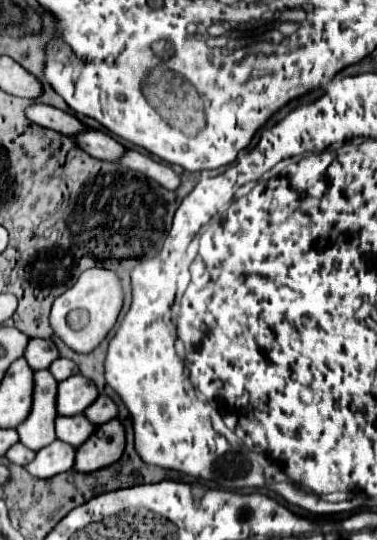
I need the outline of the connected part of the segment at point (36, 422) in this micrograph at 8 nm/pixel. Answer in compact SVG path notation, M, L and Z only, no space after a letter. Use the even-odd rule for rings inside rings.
M35 371L35 393L31 415L17 427L19 439L25 447L39 451L57 439L55 435L55 401L57 381L49 371Z

